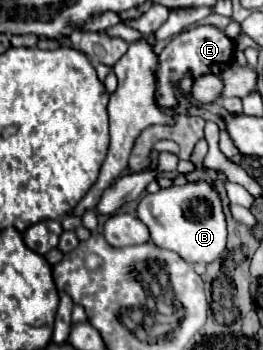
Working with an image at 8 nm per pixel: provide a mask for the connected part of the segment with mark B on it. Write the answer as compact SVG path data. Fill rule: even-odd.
M188 182L186 186L162 188L156 194L146 194L138 204L138 218L148 226L152 242L160 248L178 252L190 264L212 262L220 258L226 248L226 218L218 194L206 182ZM198 206L208 208L206 214L198 216ZM192 216L192 218L190 218Z

